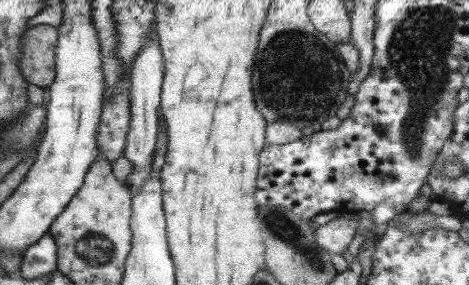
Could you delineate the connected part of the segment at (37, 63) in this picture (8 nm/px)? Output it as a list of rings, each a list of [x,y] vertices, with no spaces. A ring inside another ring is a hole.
[[[38,25],[23,32],[20,64],[25,82],[47,88],[55,78],[55,48],[57,30],[48,25]]]

